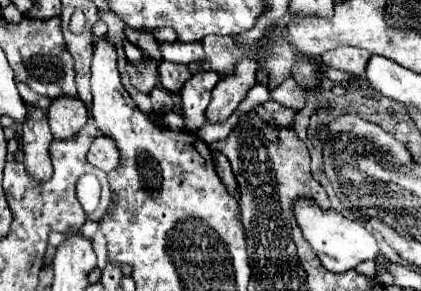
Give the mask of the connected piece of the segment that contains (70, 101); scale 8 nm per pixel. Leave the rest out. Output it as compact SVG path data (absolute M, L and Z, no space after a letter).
M54 98L48 124L54 138L72 138L88 122L86 104L80 98Z

